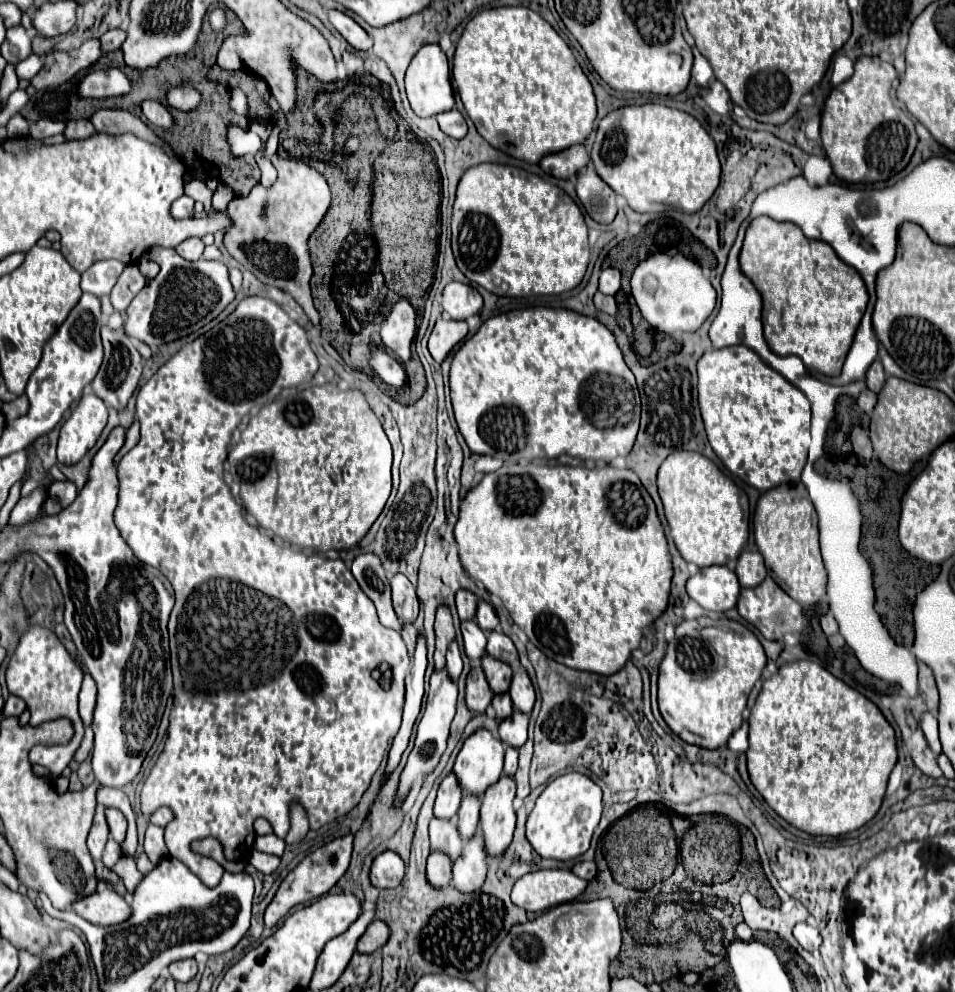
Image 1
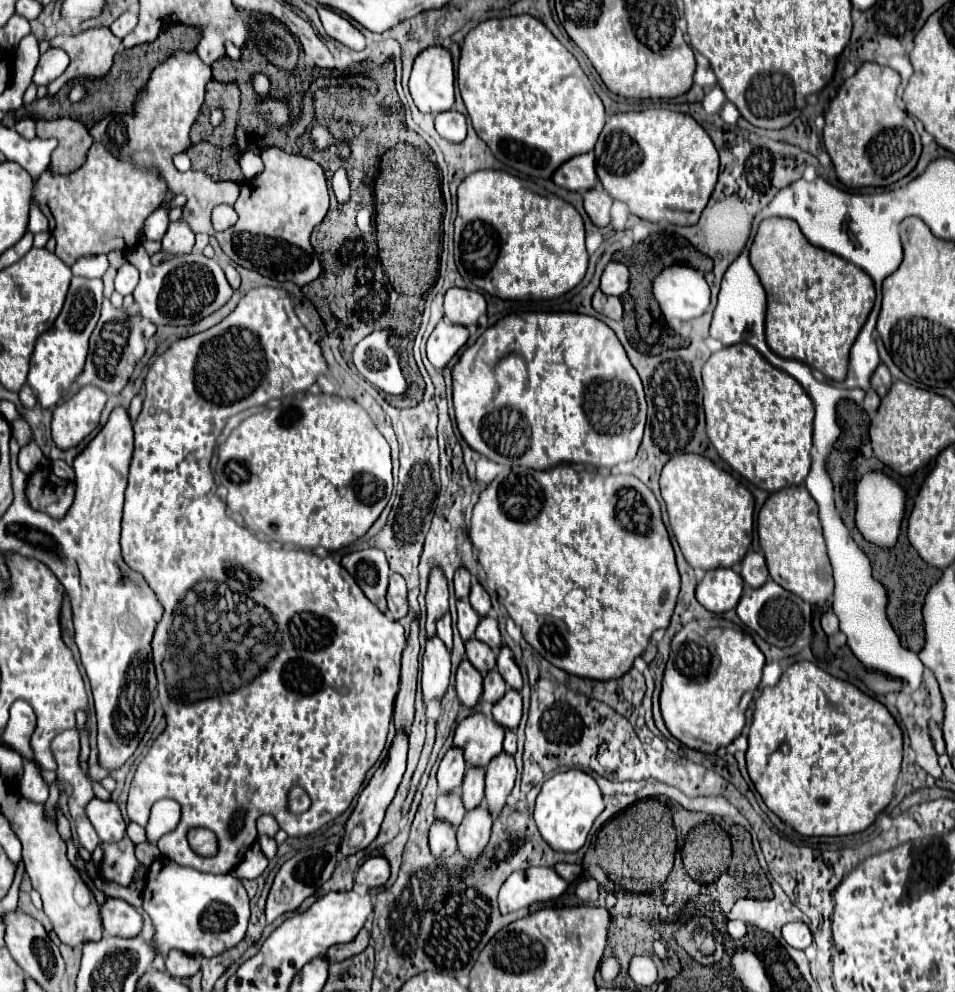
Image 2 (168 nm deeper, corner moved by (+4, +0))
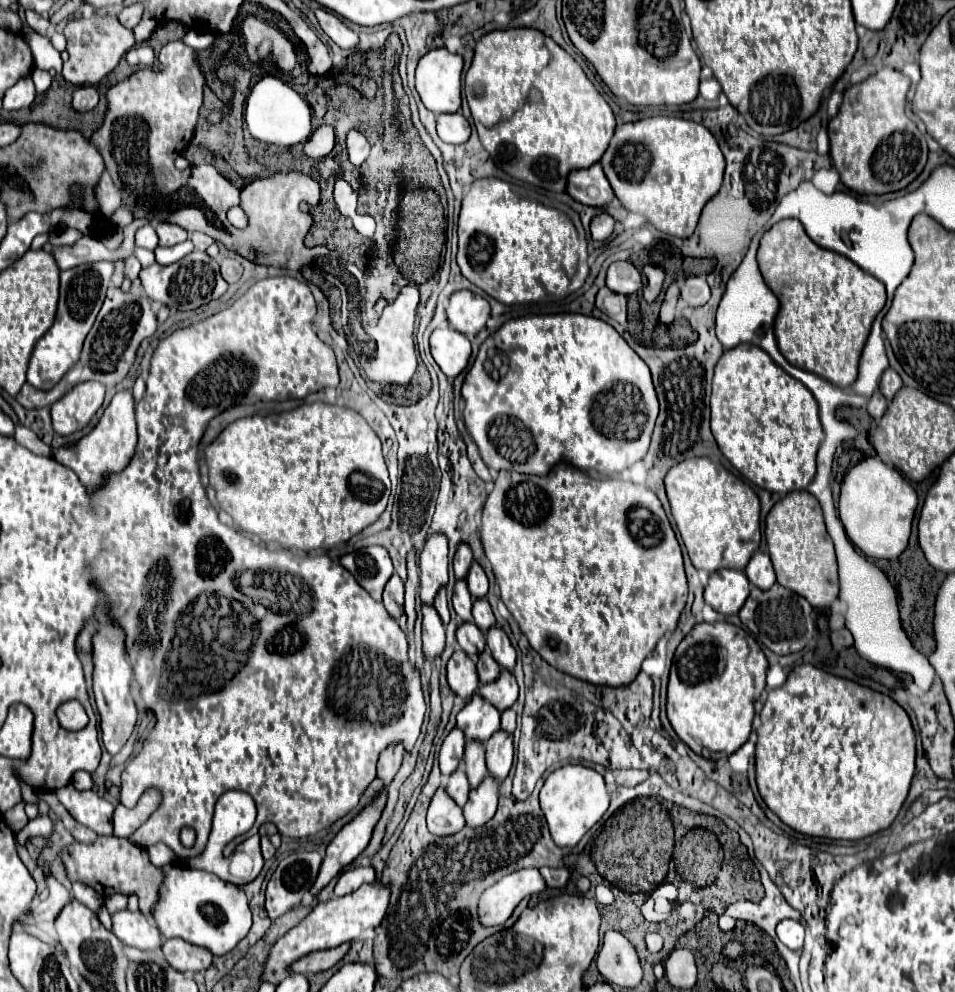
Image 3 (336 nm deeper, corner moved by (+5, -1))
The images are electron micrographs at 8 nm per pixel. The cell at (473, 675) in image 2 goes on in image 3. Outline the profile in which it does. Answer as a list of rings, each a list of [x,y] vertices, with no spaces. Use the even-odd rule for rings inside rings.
[[[456,650],[448,662],[448,684],[450,690],[464,700],[470,700],[480,684],[474,660],[468,658],[462,650]]]

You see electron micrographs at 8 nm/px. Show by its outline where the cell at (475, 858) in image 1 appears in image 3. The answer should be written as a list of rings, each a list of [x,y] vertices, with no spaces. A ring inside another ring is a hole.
[[[486,778],[478,788],[470,792],[470,798],[464,806],[466,826],[480,828],[496,814],[498,804],[498,782],[494,778]]]

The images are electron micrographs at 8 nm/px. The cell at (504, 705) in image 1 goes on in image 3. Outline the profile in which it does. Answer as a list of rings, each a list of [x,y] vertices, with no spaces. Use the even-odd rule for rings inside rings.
[[[482,652],[480,658],[478,658],[478,676],[480,676],[480,684],[488,684],[488,682],[494,682],[498,676],[500,676],[500,666],[494,662],[492,654]]]

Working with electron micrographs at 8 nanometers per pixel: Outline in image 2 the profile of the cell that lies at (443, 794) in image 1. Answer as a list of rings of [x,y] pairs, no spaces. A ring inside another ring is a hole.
[[[453,745],[439,763],[439,771],[437,771],[439,791],[447,793],[449,789],[459,789],[465,777],[465,767],[467,765],[463,761],[463,751]]]

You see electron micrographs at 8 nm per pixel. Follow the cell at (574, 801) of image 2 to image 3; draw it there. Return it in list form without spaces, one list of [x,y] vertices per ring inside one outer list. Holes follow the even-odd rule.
[[[562,766],[554,770],[540,790],[540,808],[544,812],[544,818],[548,822],[552,840],[556,846],[576,846],[580,838],[604,816],[608,810],[610,796],[604,786],[604,778],[586,766]]]

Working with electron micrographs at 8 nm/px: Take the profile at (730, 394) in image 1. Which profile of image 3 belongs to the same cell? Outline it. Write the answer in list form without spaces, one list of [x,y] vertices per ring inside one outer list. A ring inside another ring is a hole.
[[[740,344],[720,356],[714,370],[710,408],[716,444],[744,478],[768,492],[778,494],[804,490],[812,482],[816,474],[816,452],[822,440],[818,404],[812,398],[812,392],[808,392],[802,382],[796,382],[780,366],[776,366],[762,348],[754,344]]]

